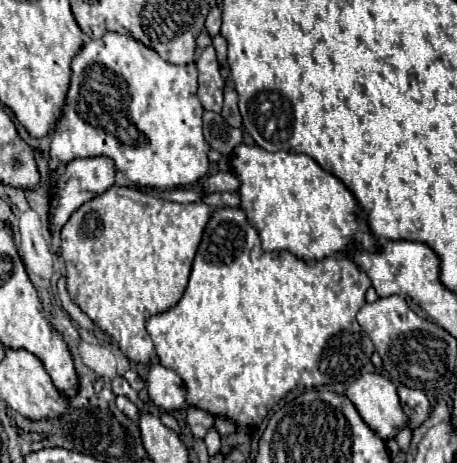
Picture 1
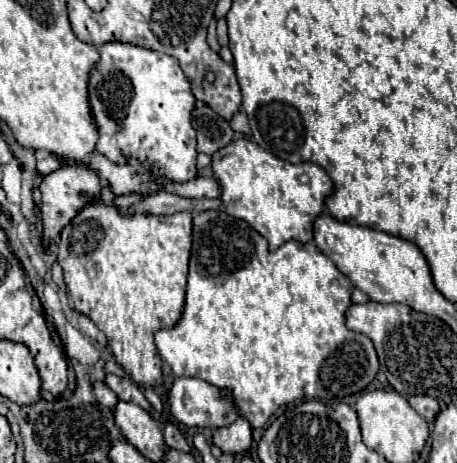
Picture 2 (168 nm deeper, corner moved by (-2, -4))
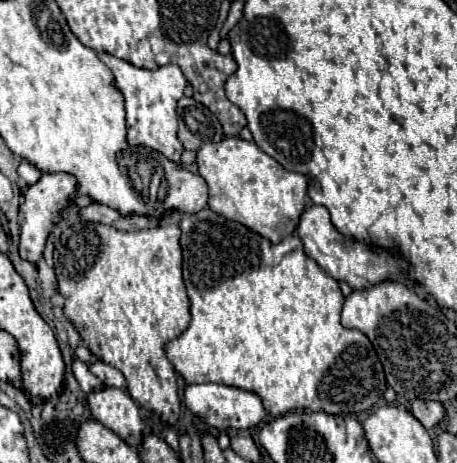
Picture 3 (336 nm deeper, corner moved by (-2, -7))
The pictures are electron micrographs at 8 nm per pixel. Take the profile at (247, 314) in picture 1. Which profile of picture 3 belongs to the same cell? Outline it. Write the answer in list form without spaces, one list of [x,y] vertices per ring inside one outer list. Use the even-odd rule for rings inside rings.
[[[210,209],[184,215],[180,219],[180,231],[182,273],[190,297],[192,321],[178,339],[166,345],[166,353],[186,383],[220,383],[254,391],[262,397],[272,417],[292,409],[352,415],[372,409],[382,399],[386,377],[370,339],[358,329],[340,325],[344,295],[338,281],[306,257],[298,235],[288,235],[280,243],[272,243]]]

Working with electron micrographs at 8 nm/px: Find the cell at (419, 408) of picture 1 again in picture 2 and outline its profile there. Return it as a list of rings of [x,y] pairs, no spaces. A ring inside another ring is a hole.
[[[410,396],[408,398],[408,404],[426,420],[426,422],[432,422],[438,414],[438,402],[430,396]]]

